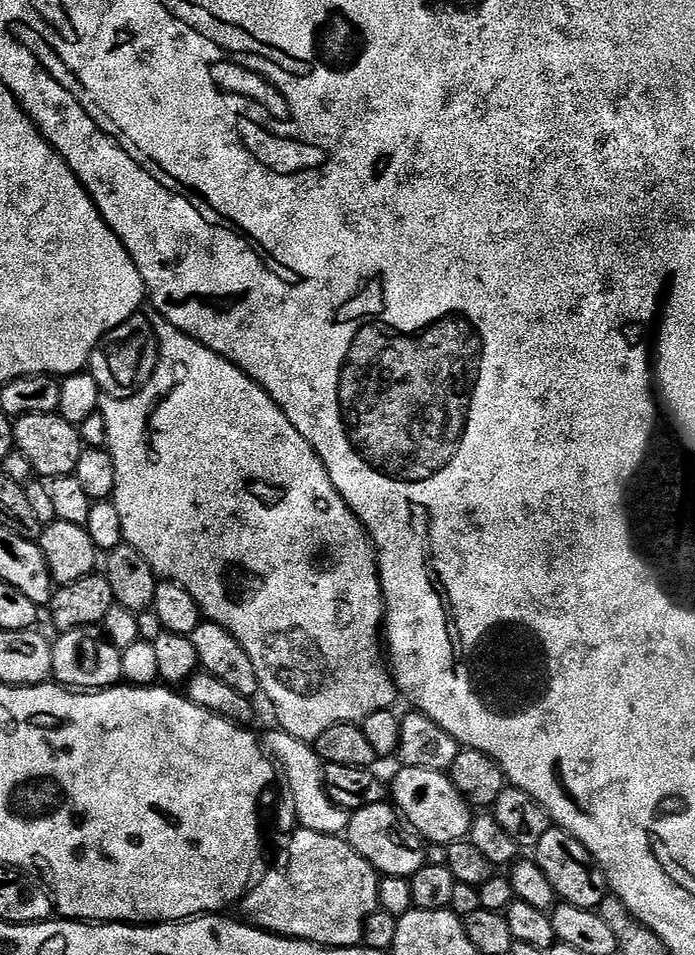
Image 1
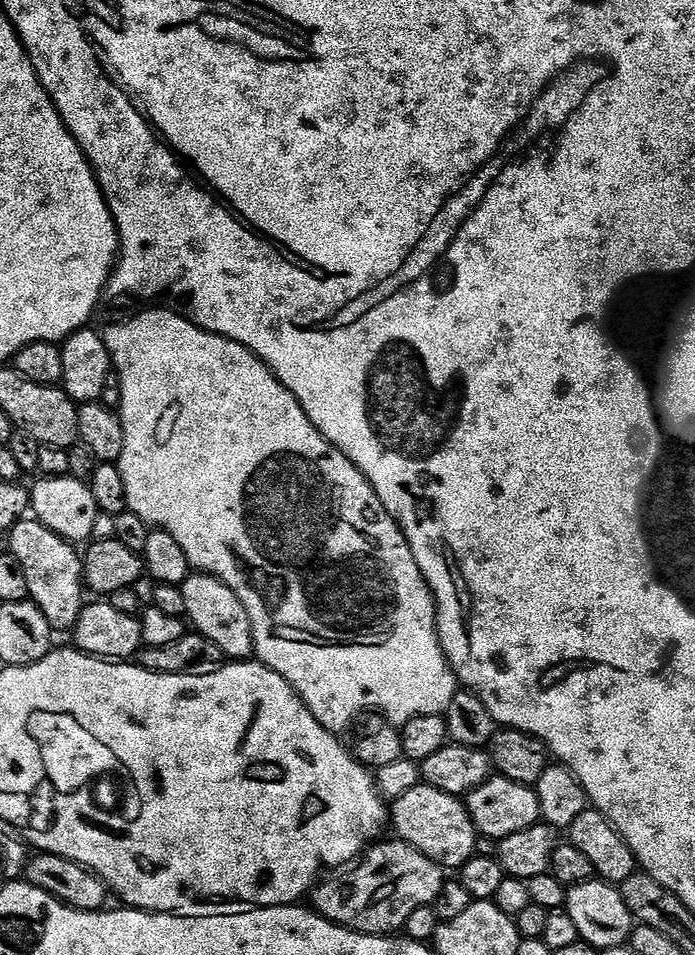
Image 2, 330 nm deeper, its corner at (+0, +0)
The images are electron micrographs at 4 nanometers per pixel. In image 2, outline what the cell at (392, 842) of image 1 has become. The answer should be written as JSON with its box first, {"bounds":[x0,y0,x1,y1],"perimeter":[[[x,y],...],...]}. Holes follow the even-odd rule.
{"bounds":[390,782,478,870],"perimeter":[[[423,782],[414,786],[414,790],[406,790],[402,798],[391,801],[390,828],[396,831],[393,833],[399,839],[414,846],[414,850],[426,854],[426,858],[445,870],[459,870],[471,856],[476,855],[475,842],[478,833],[465,801],[442,790],[434,790],[434,786]]]}

